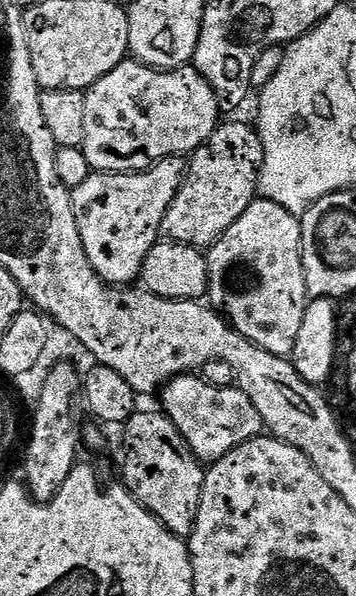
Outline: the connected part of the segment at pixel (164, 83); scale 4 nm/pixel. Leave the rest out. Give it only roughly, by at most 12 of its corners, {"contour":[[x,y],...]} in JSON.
{"contour":[[127,58],[86,91],[94,173],[193,156],[220,126],[193,65]]}

